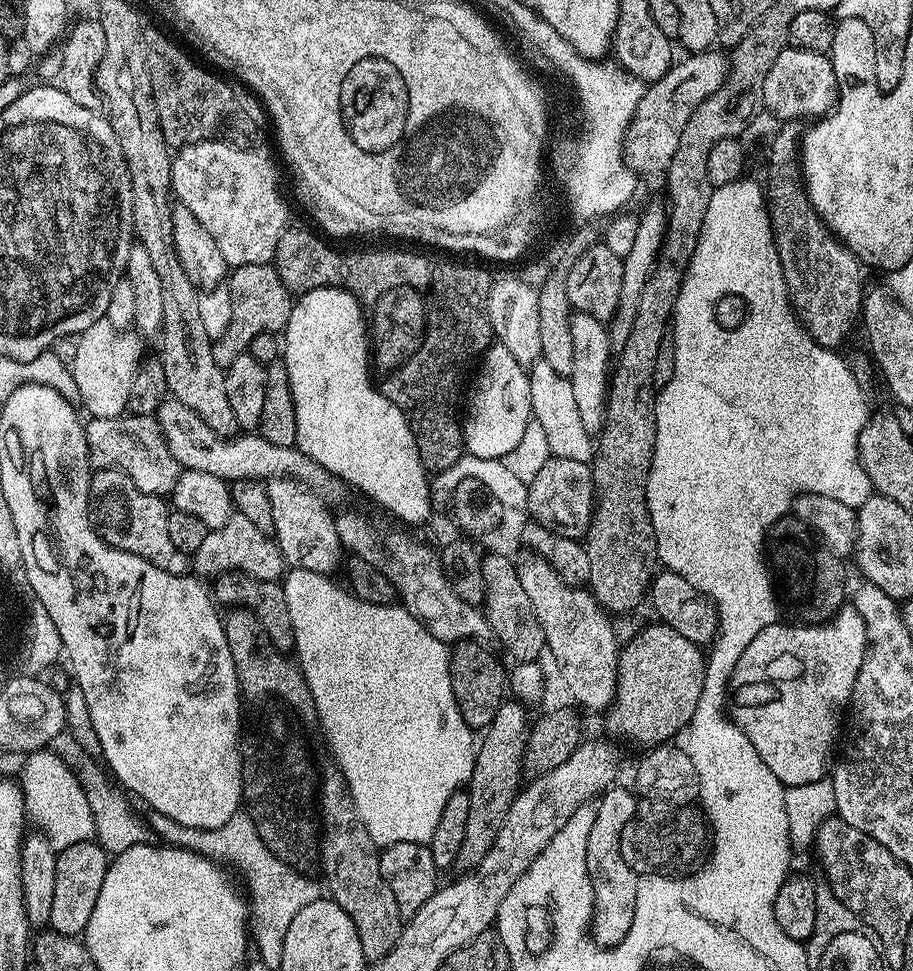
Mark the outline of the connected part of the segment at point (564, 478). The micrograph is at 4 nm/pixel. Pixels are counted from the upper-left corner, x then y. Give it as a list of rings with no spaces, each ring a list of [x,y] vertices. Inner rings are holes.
[[[551,455],[546,466],[538,470],[537,476],[528,485],[527,514],[532,515],[529,517],[535,523],[554,530],[554,534],[562,534],[562,538],[583,541],[590,530],[594,509],[596,509],[596,491],[591,464]]]

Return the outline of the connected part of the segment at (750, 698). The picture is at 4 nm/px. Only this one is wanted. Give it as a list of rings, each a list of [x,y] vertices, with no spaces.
[[[852,602],[841,606],[830,622],[807,626],[800,622],[791,623],[777,622],[766,626],[766,630],[762,630],[762,634],[758,634],[758,638],[754,638],[754,642],[750,642],[750,646],[746,646],[746,650],[742,650],[742,658],[738,658],[736,669],[730,681],[730,719],[744,731],[746,738],[750,738],[750,742],[754,746],[754,750],[758,750],[762,762],[766,762],[766,766],[770,766],[770,771],[780,779],[781,784],[802,786],[810,782],[818,782],[829,775],[828,759],[832,756],[832,743],[836,740],[836,720],[842,719],[844,712],[846,716],[846,709],[852,699],[854,682],[858,678],[858,670],[862,670],[862,662],[868,643],[866,642],[866,622],[862,622],[862,614],[858,614],[856,605]]]

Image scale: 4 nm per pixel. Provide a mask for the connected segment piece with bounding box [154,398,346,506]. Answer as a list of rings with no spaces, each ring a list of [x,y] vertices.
[[[165,399],[154,415],[160,432],[166,438],[166,446],[170,446],[170,454],[180,463],[184,470],[202,470],[202,474],[214,474],[214,478],[222,478],[229,482],[234,480],[258,480],[267,482],[276,476],[289,476],[304,484],[320,500],[329,506],[340,506],[344,500],[346,485],[332,472],[328,472],[314,462],[299,448],[274,446],[274,442],[266,442],[259,434],[233,434],[229,437],[220,436],[194,410],[182,406],[182,402]]]

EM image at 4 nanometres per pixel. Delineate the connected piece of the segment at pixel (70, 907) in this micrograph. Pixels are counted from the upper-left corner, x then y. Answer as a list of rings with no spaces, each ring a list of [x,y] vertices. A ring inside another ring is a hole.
[[[95,839],[78,842],[57,851],[54,903],[48,919],[51,931],[76,938],[86,930],[90,914],[94,914],[94,902],[98,902],[98,893],[102,891],[102,878],[106,878],[109,863],[109,853]]]

